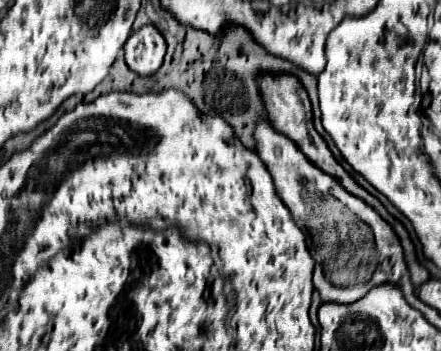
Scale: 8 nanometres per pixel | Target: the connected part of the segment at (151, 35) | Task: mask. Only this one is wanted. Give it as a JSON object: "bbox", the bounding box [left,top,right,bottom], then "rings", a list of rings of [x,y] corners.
{"bbox":[123,25,167,75],"rings":[[[145,25],[129,37],[123,51],[125,63],[131,71],[139,75],[153,75],[163,63],[167,43],[157,27]]]}

